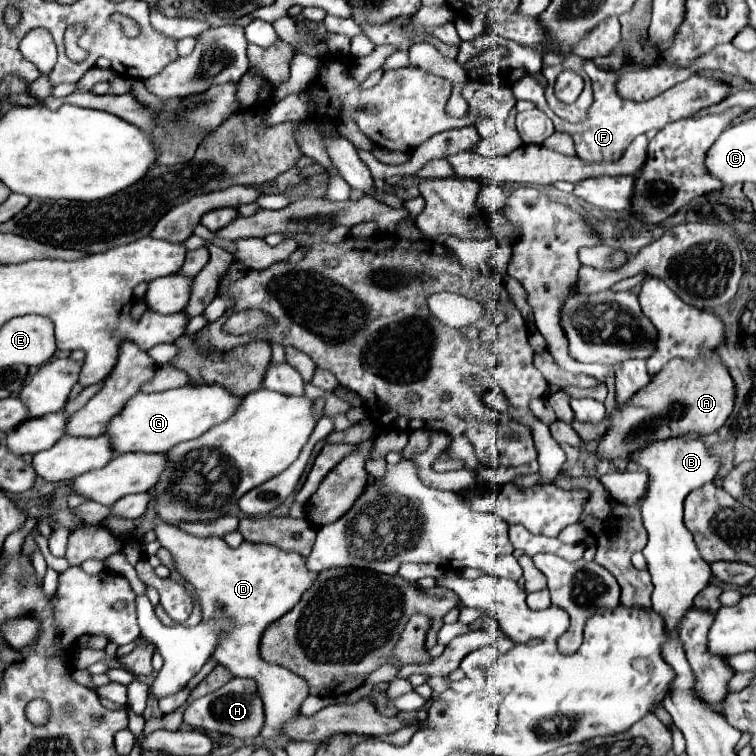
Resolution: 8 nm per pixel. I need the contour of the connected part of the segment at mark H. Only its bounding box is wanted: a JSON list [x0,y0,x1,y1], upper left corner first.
[183,678,263,740]

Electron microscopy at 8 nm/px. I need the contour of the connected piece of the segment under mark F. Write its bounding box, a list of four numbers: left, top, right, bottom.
[511,60,733,162]

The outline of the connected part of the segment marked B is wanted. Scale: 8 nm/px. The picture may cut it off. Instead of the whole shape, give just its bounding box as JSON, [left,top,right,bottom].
[627,436,721,630]

